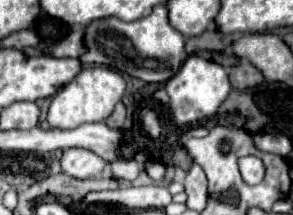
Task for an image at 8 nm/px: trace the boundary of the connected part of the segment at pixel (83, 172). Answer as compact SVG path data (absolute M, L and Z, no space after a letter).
M69 148L63 152L61 166L63 166L65 174L79 178L79 180L85 180L85 178L99 176L105 170L107 162L99 156L95 156L95 152L91 152L91 150Z

